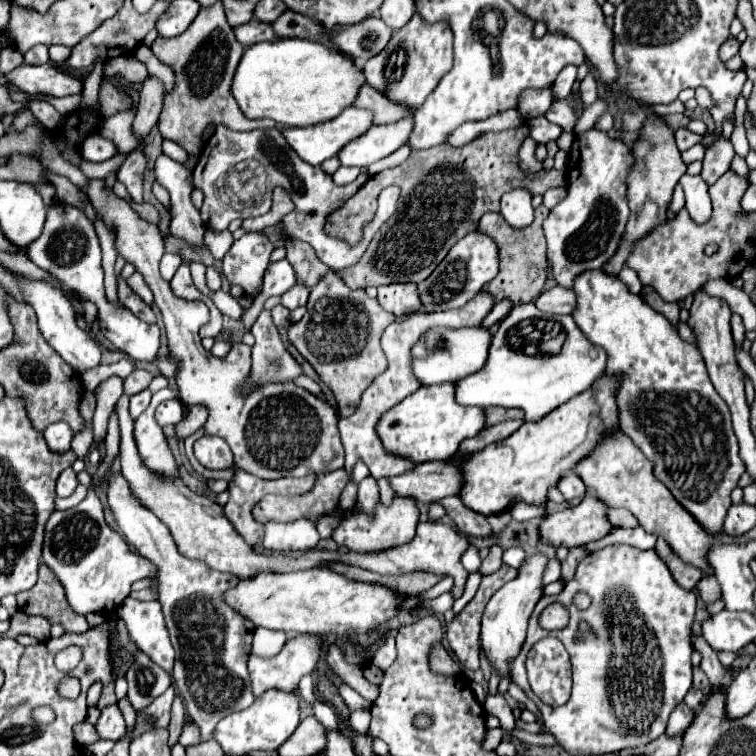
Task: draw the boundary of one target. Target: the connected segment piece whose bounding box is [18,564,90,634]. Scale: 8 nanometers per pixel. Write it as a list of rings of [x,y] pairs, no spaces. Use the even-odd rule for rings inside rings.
[[[40,564],[38,584],[18,594],[18,608],[28,616],[44,616],[48,622],[60,622],[72,634],[82,634],[90,628],[86,618],[70,608],[62,584],[58,584],[46,564]]]

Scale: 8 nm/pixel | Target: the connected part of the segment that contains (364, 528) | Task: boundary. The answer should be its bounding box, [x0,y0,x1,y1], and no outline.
[332,496,418,554]

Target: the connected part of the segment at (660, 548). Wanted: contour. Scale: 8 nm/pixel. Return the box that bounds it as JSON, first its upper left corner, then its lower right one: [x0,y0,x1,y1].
[656,538,704,590]

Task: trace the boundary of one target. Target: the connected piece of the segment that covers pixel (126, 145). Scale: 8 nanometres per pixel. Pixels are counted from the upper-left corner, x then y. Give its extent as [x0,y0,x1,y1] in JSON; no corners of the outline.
[98,112,138,154]

